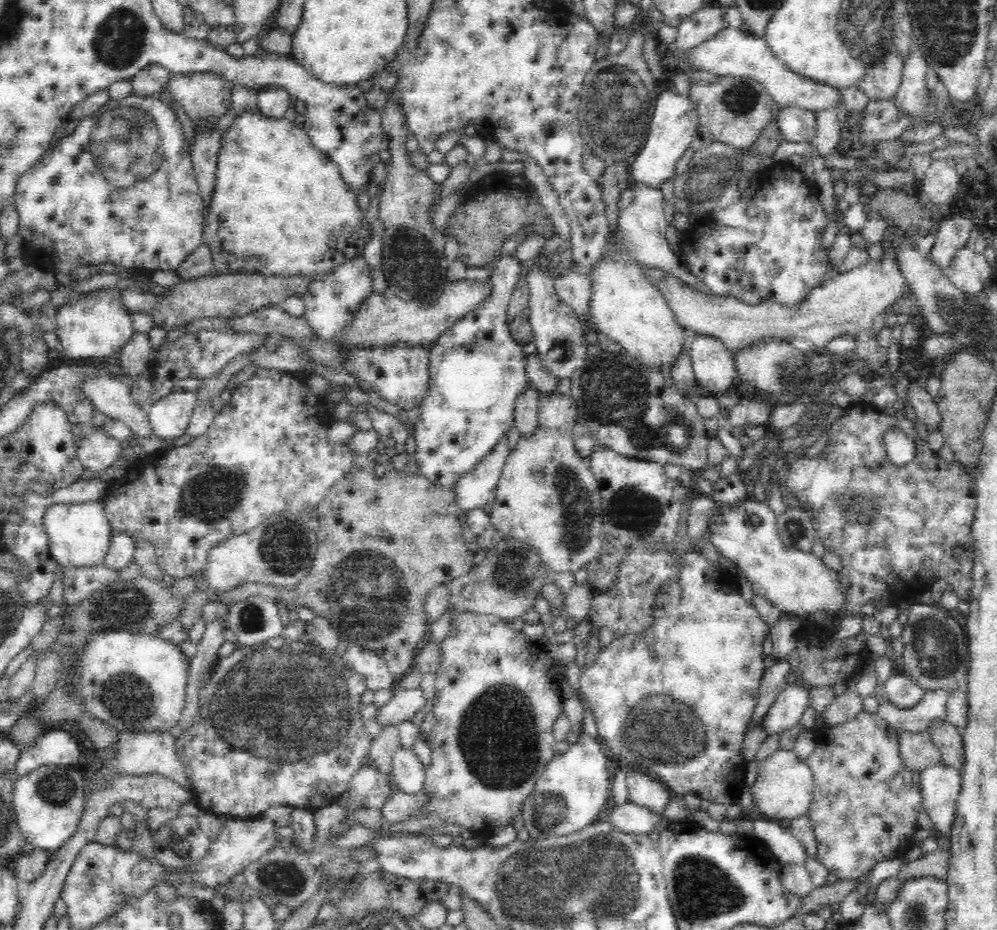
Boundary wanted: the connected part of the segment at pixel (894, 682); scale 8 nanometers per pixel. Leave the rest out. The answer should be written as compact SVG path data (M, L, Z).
M892 674L882 684L888 701L898 708L916 707L925 692L918 683L906 674Z

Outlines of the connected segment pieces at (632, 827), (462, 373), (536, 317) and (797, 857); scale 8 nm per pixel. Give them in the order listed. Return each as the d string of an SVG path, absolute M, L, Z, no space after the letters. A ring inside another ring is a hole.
M632 801L614 806L609 819L624 832L647 835L662 820L656 811Z
M508 256L499 260L495 271L488 278L488 292L476 307L452 326L442 331L429 351L429 387L420 402L421 414L416 419L416 446L412 448L418 465L426 479L436 485L452 485L476 467L482 456L491 452L490 448L498 436L513 424L512 408L514 396L528 382L524 372L523 352L506 329L506 310L510 295L517 282L520 265Z
M543 263L532 268L528 273L529 282L529 323L532 331L532 342L536 345L536 354L546 373L552 375L556 382L570 378L575 370L583 365L588 355L586 348L588 341L583 336L583 326L578 322L576 313L566 304L558 303L552 287L550 277L543 274Z
M753 820L753 834L762 839L766 848L784 864L800 864L806 851L789 828L782 828L775 820Z

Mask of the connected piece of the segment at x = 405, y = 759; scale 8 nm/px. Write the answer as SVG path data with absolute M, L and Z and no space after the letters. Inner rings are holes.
M401 744L390 754L390 768L387 776L392 787L406 793L416 792L422 786L424 771L422 762L412 748Z

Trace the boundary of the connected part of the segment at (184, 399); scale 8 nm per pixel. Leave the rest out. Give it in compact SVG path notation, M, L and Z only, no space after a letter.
M179 390L157 398L145 408L148 434L162 440L184 433L196 405L194 391Z

